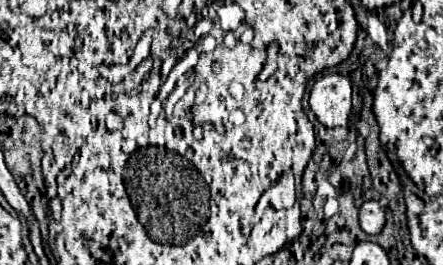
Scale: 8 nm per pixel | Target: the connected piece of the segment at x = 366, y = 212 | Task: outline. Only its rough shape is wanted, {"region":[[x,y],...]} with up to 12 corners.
{"region":[[367,201],[359,211],[367,235],[381,233],[385,211],[377,201]]}

